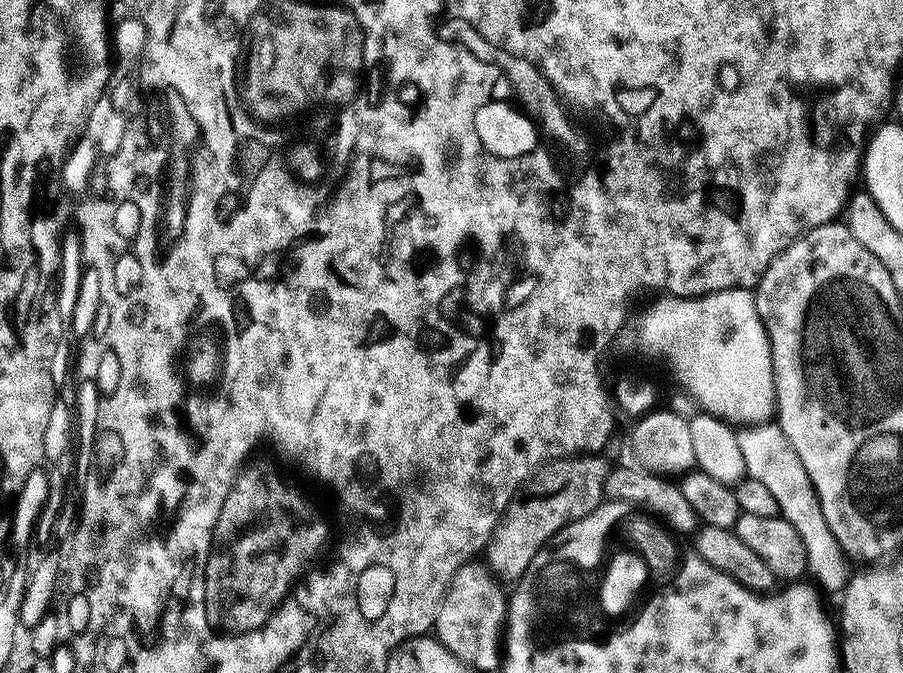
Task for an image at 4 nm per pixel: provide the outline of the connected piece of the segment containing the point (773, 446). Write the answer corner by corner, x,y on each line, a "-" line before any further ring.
766,422
757,425
745,433
742,432
739,446
742,451
742,458
746,461
746,474
758,479
758,482
765,483
770,494
776,495
780,482
784,482
784,478
796,478
796,476
804,476
806,486
810,492
804,492
804,512
796,512
796,516
792,516
792,512
788,512
783,517
786,520
796,520
794,530
800,528
798,534
802,537
802,546
806,546
806,558
808,559
808,572
811,579
825,593
836,592
843,593
844,588
848,585
850,579
849,561
846,559
843,550
838,546
838,542
834,538
834,534
830,534
830,526
826,526
826,518
822,514
822,510
816,512
816,506
820,503
820,499
812,496
816,493
813,484
810,482
809,475
806,474
805,468
801,464
801,460
793,452
793,448
789,446
788,440
781,431
779,425
774,422

